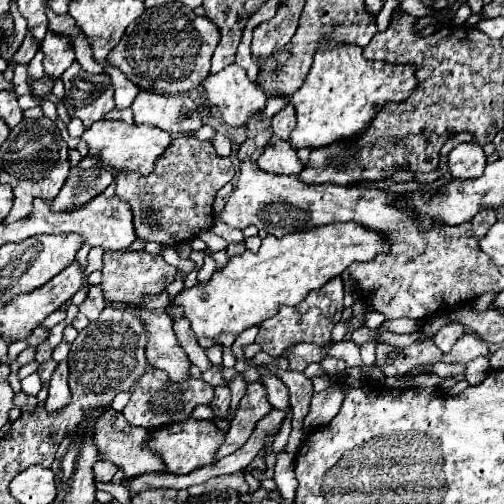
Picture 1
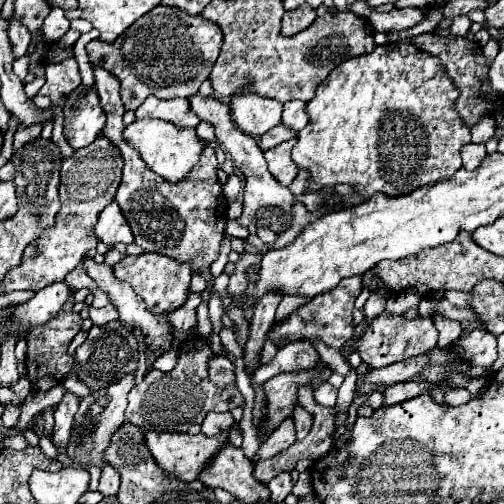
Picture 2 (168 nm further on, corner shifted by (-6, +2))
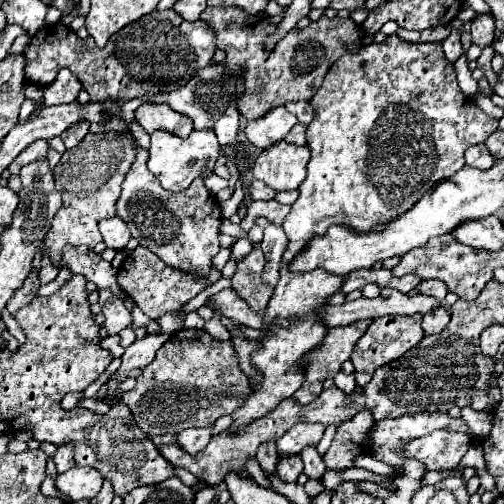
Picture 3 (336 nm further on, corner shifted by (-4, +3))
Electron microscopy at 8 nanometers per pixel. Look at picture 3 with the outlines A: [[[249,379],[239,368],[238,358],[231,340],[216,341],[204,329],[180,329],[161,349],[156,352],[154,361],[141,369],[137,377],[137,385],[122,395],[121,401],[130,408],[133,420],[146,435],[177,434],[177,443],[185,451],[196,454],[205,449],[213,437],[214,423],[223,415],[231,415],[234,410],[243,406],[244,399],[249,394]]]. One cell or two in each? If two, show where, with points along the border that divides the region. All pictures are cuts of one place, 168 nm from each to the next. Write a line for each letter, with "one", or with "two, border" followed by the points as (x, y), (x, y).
A: two, border (212, 425), (207, 424), (184, 428), (177, 434)

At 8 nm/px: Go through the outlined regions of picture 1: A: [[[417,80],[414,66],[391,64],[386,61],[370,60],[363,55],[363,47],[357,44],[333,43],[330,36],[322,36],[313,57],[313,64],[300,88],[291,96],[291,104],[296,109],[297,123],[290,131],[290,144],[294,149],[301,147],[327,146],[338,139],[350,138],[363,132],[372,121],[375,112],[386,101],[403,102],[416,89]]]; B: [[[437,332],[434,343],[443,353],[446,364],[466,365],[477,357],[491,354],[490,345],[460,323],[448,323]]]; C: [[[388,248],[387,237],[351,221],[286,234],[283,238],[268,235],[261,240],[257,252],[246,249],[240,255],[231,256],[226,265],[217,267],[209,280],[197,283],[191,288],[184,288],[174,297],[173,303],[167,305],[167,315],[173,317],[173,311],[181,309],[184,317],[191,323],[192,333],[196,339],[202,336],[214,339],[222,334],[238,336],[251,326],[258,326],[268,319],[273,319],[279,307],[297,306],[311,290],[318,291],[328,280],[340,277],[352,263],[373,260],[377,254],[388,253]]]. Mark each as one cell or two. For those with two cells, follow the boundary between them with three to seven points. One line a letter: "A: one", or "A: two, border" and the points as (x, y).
A: one
B: two, border (466, 330), (451, 348), (443, 353)
C: one

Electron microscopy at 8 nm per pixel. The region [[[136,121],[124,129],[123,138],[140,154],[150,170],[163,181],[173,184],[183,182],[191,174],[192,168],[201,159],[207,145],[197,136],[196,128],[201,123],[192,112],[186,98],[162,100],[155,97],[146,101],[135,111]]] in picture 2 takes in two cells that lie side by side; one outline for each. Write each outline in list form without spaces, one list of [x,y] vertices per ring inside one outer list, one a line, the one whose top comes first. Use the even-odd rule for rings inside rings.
[[[155,97],[146,101],[135,111],[136,120],[160,119],[178,128],[197,128],[201,123],[196,113],[192,112],[186,98],[162,100]]]
[[[160,119],[136,120],[126,126],[123,138],[140,154],[150,170],[158,174],[163,181],[173,184],[183,182],[191,174],[192,168],[201,159],[207,145],[197,136],[195,128],[178,128]]]

